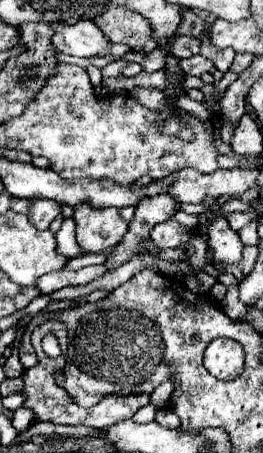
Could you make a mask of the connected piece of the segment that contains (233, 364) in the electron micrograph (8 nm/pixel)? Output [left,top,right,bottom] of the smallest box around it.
[203,339,245,381]

